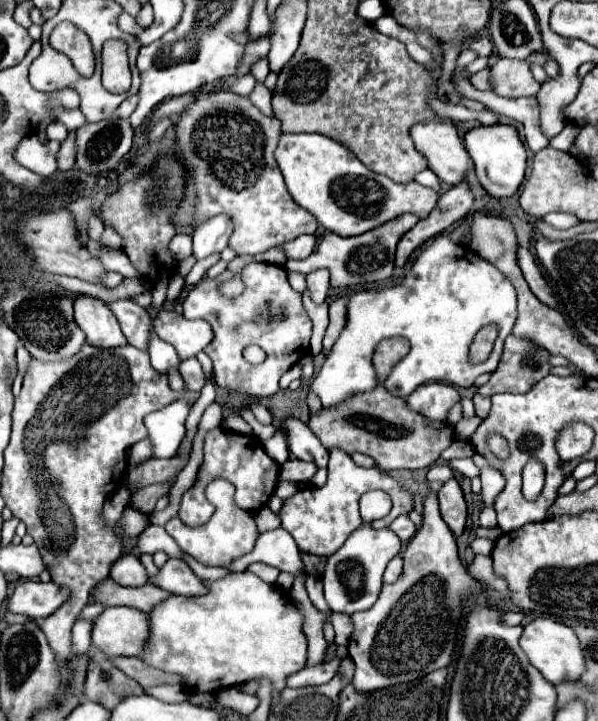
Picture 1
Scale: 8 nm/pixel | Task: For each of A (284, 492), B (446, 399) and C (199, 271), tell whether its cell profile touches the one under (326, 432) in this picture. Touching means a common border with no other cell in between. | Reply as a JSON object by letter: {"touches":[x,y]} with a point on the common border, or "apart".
{"A":"apart","B":{"touches":[421,413]},"C":"apart"}

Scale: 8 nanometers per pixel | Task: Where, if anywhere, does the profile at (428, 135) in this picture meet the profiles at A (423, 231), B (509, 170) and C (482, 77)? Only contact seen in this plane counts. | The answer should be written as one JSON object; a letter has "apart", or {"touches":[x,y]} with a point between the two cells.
{"A":{"touches":[459,183]},"B":{"touches":[470,157]},"C":"apart"}

